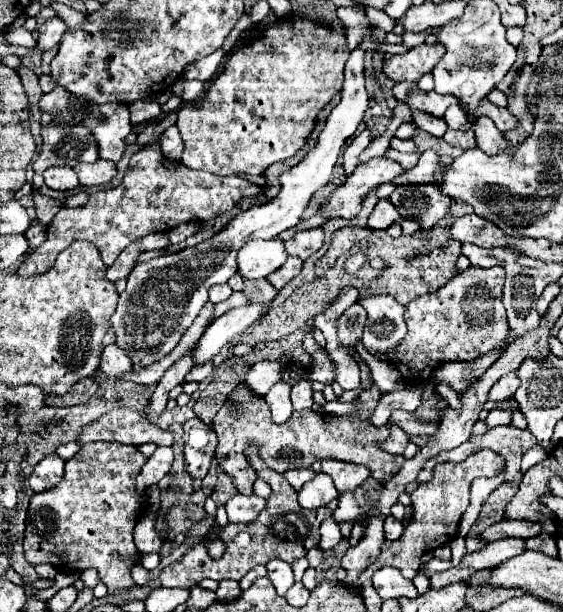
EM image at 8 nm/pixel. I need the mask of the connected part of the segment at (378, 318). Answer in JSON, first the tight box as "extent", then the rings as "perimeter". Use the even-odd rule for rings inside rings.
{"extent":[357,295,405,353],"perimeter":[[[389,295],[361,297],[357,301],[367,311],[367,323],[363,327],[363,345],[373,353],[385,353],[397,347],[405,337],[405,307]]]}

